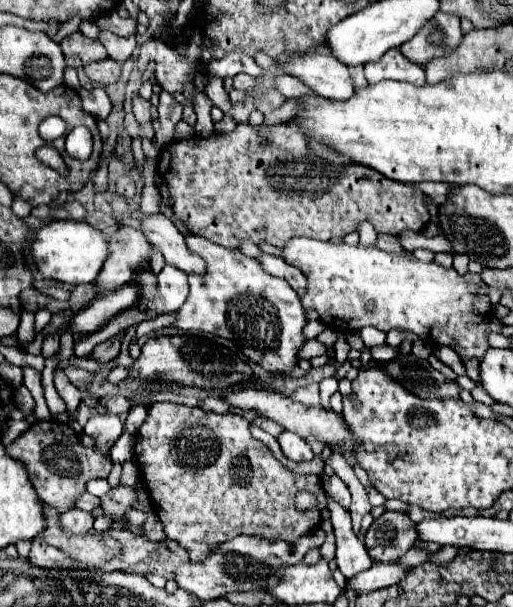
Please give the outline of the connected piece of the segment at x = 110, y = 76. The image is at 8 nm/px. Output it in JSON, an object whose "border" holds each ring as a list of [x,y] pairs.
{"border":[[[105,59],[105,61],[97,61],[97,63],[89,63],[85,65],[85,75],[99,83],[99,85],[111,85],[119,79],[121,75],[121,65],[113,59]]]}

